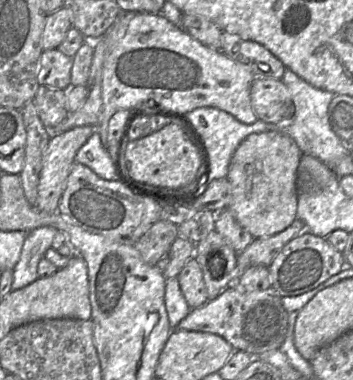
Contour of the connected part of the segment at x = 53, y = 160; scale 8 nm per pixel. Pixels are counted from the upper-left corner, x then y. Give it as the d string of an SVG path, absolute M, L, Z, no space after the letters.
M86 125L52 134L43 155L34 207L47 213L57 211L76 153L95 131L95 126Z

